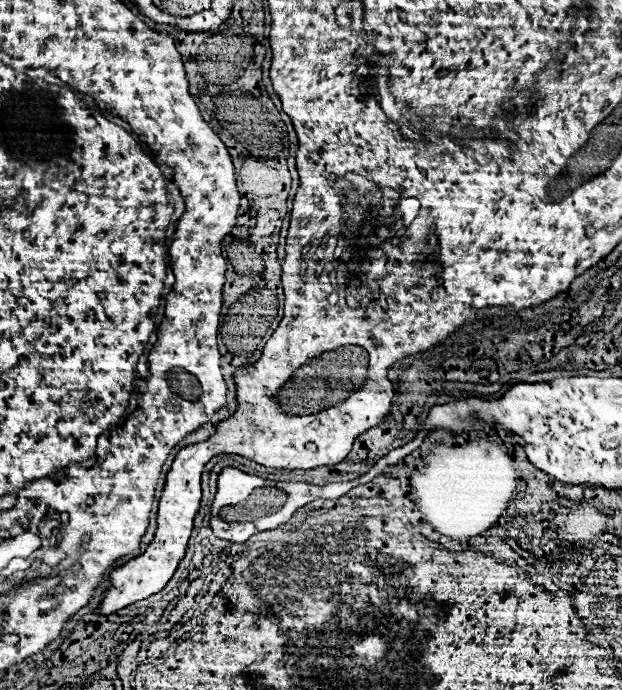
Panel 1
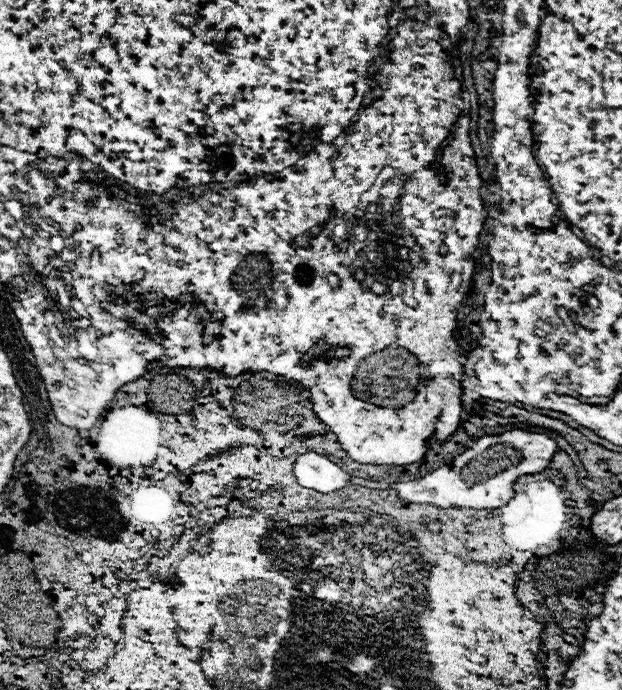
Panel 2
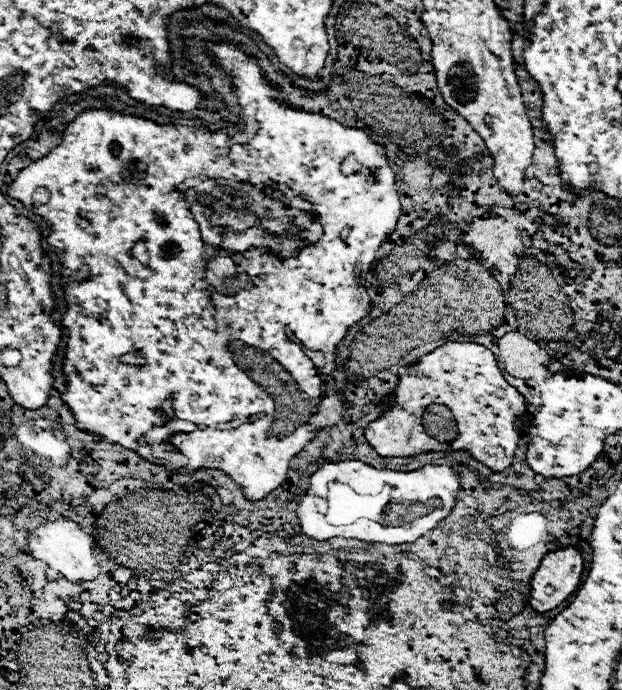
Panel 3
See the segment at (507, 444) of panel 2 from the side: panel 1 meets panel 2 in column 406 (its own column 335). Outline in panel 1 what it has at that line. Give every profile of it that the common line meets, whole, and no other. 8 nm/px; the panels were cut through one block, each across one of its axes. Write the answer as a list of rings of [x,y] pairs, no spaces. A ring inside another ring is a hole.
[[[224,468],[220,478],[218,478],[218,492],[212,504],[212,516],[210,516],[210,526],[212,532],[222,538],[222,540],[230,540],[234,544],[242,544],[246,542],[250,536],[264,532],[264,530],[274,530],[280,524],[288,522],[292,518],[292,514],[306,506],[308,502],[316,500],[316,498],[326,498],[326,500],[338,500],[344,492],[348,492],[350,488],[358,486],[358,484],[366,484],[372,480],[376,472],[368,472],[362,474],[360,478],[352,480],[352,482],[330,482],[330,484],[322,484],[322,486],[314,486],[314,484],[306,484],[306,482],[276,482],[276,480],[264,480],[260,476],[254,474],[246,474],[238,468]]]

